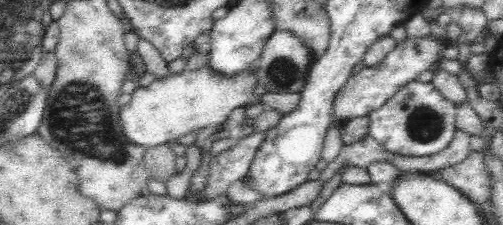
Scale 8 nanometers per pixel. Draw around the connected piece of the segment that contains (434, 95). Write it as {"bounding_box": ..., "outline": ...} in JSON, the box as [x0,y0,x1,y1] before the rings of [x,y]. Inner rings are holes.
{"bounding_box":[368,82,457,156],"outline":[[[409,82],[378,110],[368,114],[368,134],[388,152],[402,156],[432,156],[443,151],[456,132],[457,106],[446,100],[432,83]]]}

